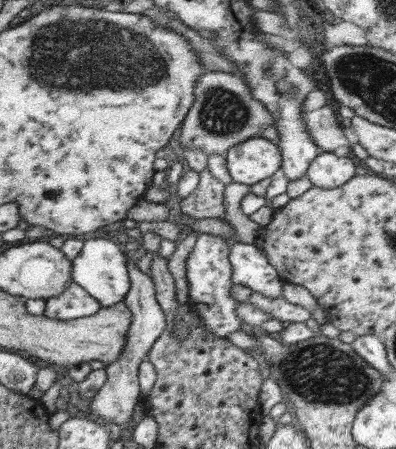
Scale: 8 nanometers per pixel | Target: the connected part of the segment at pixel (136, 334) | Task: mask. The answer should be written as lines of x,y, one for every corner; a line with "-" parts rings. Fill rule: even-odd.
128,259
127,264
132,287
128,298
125,298
124,301
133,313
133,324
131,324
131,330
129,330
128,335
128,347
124,349
124,353
122,353
122,357
118,361
111,365
105,365
104,370
107,375
107,381
99,390
97,396
90,400
88,404
88,408
95,412
97,418
104,418
105,421
116,423
117,425
125,425
129,421
133,421
137,399
139,399
141,391
140,365
148,357
153,344
167,329
168,314
165,313
163,305
159,302
155,280
151,275
147,276
147,272
144,273
141,268
139,269
142,262
133,263
131,259

